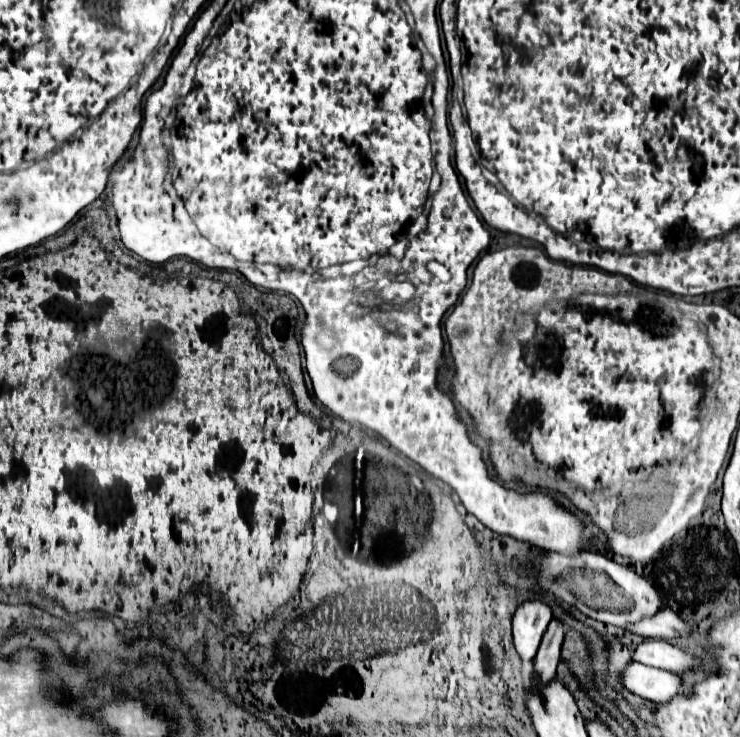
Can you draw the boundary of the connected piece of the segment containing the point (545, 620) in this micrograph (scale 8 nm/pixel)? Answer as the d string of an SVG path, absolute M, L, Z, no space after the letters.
M523 602L513 616L513 644L523 662L531 662L551 622L551 610L543 602Z

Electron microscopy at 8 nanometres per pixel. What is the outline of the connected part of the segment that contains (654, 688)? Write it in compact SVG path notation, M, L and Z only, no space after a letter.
M629 662L621 670L619 680L629 692L651 702L665 702L673 694L681 692L679 676L667 670L639 664L639 662Z

